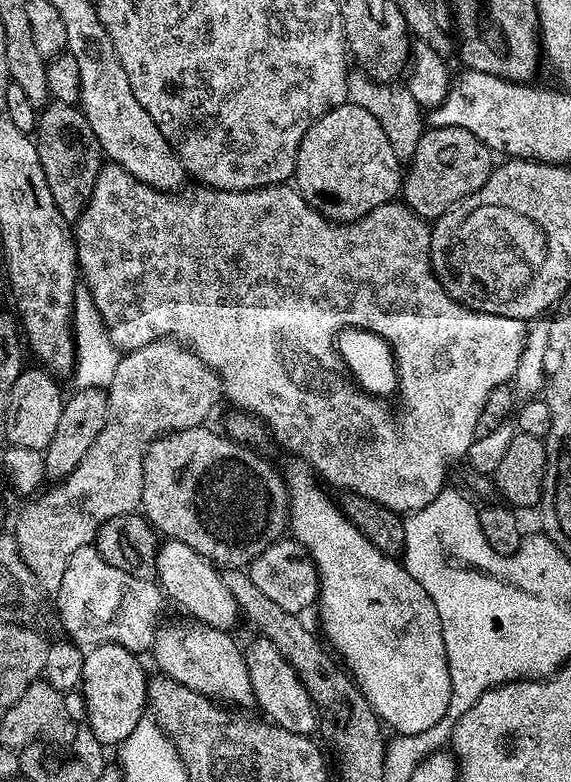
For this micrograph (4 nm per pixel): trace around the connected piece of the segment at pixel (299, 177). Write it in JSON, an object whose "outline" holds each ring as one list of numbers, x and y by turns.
{"outline":[[342,102,337,108,331,108,319,116,310,130,306,130,298,146,294,187,310,207,321,212,328,220,361,220,378,206,397,199,402,188,402,161,394,154,390,141,386,139,382,126,378,126,378,118,374,118,374,114,362,110,362,106]]}

